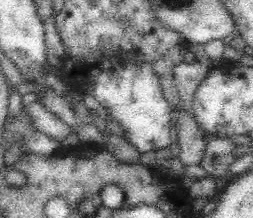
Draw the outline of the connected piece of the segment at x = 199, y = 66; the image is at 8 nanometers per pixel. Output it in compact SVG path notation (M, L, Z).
M195 59L193 62L180 60L180 62L172 64L170 68L174 71L173 82L177 86L179 98L184 101L184 105L188 107L188 111L191 113L191 100L194 91L200 82L208 76L208 60Z

